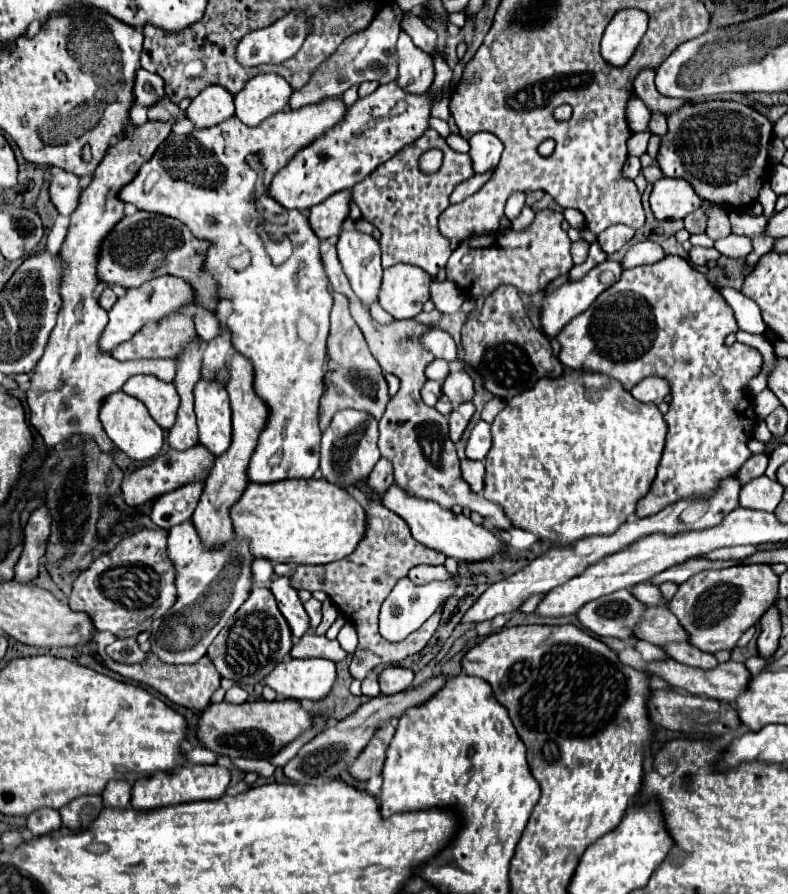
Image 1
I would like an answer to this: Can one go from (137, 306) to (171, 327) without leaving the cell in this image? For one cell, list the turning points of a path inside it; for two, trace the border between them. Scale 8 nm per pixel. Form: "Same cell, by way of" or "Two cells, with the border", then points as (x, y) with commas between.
Two cells, with the border (113, 350), (119, 344), (130, 340), (144, 325), (154, 325), (155, 322), (160, 322), (171, 314), (181, 312)

